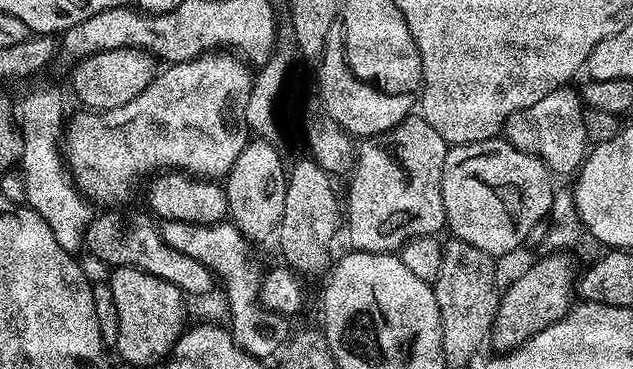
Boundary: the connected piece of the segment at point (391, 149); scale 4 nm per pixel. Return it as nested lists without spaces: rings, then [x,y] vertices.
[[[408,116],[403,121],[398,122],[393,128],[389,128],[380,134],[375,134],[372,138],[362,139],[358,143],[357,153],[353,158],[353,166],[355,162],[355,175],[352,176],[351,187],[347,190],[347,214],[345,210],[347,234],[351,237],[352,247],[355,250],[364,250],[365,252],[373,252],[374,254],[389,254],[398,251],[407,242],[412,242],[414,238],[435,236],[440,233],[439,229],[441,231],[444,229],[447,217],[445,216],[445,204],[443,203],[443,193],[441,192],[441,176],[443,175],[443,165],[445,164],[445,156],[448,149],[448,144],[441,136],[441,132],[434,130],[433,124],[429,124],[421,116]]]

